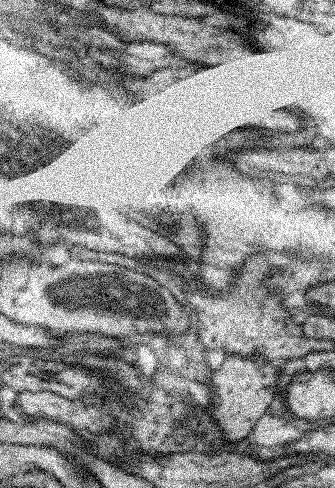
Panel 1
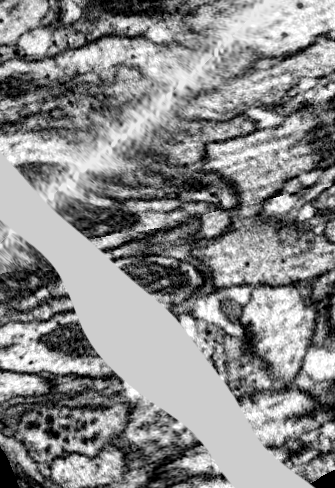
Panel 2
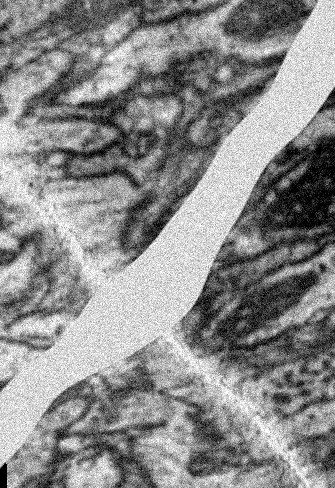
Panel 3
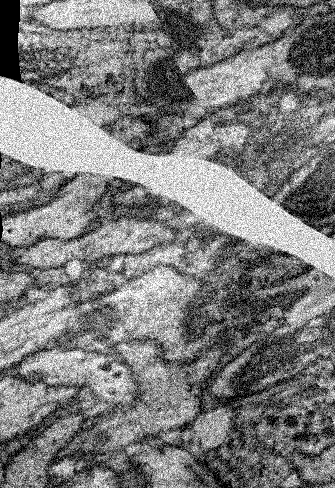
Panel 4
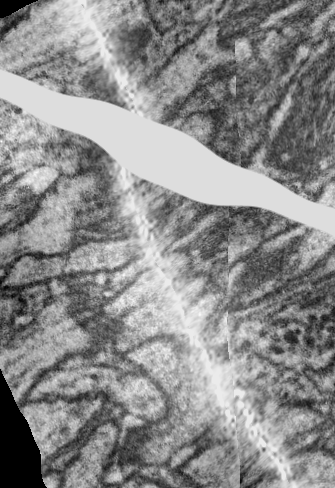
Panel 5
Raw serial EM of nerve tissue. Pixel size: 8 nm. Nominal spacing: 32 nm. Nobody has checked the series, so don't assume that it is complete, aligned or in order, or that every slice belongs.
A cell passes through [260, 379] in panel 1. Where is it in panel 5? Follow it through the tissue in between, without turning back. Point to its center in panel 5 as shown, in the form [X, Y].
[234, 475]

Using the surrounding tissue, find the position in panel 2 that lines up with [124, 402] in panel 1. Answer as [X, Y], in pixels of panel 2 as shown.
[129, 431]

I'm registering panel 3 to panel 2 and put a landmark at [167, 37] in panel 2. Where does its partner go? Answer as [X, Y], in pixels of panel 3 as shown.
[85, 62]

